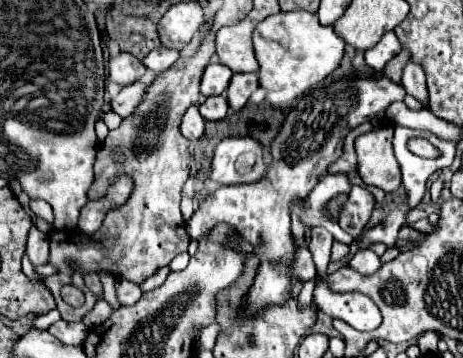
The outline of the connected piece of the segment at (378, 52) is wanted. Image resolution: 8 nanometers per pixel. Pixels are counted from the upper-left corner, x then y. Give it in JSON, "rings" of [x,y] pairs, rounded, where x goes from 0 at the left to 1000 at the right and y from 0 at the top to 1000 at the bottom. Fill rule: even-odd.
{"rings":[[[838,87],[808,131],[799,131],[795,142],[786,142],[786,165],[790,176],[808,193],[808,198],[825,198],[829,182],[851,159],[860,154],[868,137],[860,103],[851,98],[851,87]]]}

